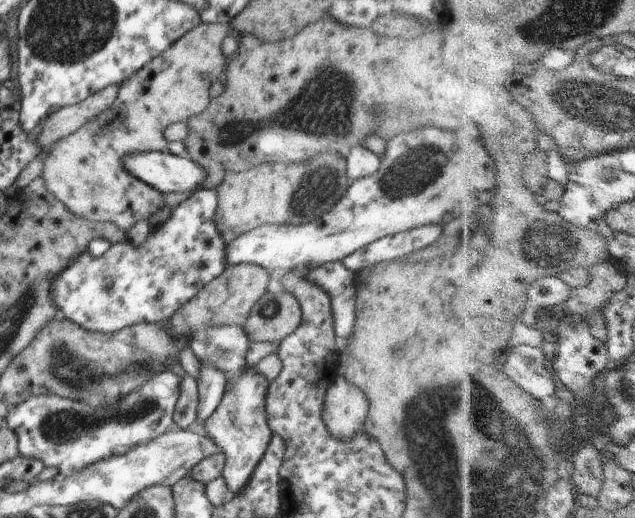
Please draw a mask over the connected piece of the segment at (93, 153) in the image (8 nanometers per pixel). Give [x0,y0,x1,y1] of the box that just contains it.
[43,23,234,232]

